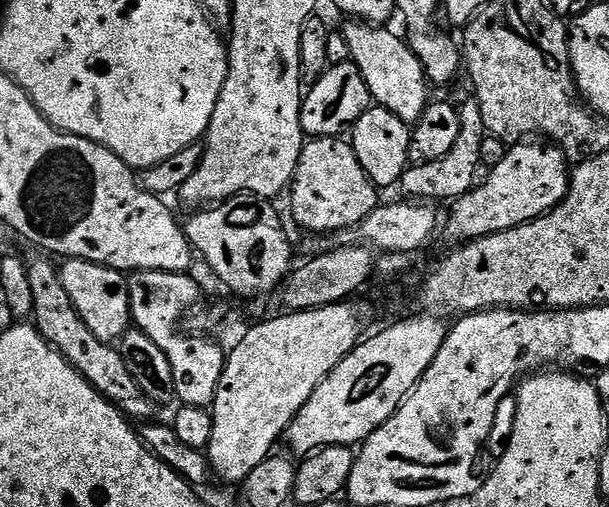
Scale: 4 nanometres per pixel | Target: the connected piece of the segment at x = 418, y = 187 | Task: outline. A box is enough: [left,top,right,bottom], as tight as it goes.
[401,100,484,203]

